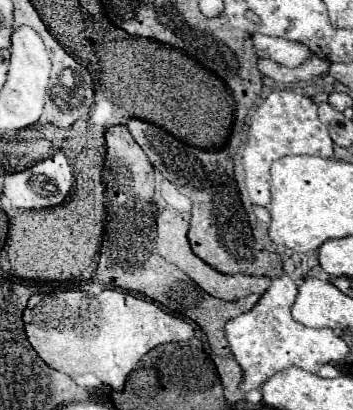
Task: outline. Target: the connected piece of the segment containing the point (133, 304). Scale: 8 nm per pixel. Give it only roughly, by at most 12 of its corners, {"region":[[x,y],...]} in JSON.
{"region":[[105,289],[37,293],[25,333],[77,385],[123,391],[193,325]]}

